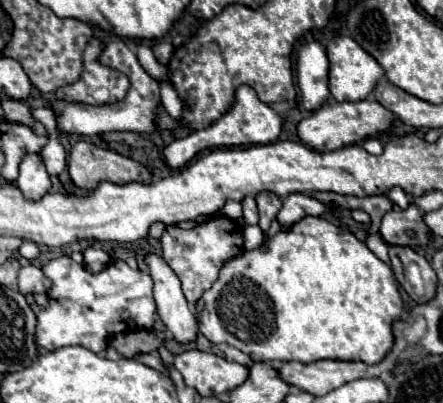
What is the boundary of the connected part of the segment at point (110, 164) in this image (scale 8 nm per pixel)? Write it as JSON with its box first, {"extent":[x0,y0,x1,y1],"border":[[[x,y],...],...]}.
{"extent":[68,141,150,189],"border":[[[78,141],[72,145],[68,171],[74,185],[82,189],[94,189],[100,181],[150,181],[150,171],[142,163],[134,161],[132,157],[124,157],[112,149],[98,147],[90,141]]]}

